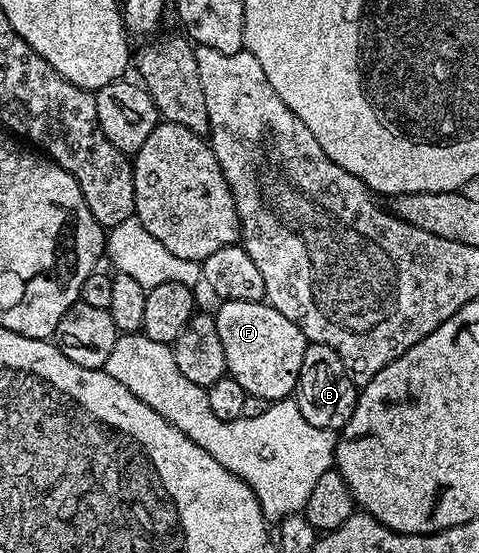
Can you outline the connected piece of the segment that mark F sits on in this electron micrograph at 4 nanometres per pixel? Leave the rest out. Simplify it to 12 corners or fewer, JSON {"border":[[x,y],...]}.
{"border":[[261,300],[213,313],[248,396],[293,397],[308,343]]}

